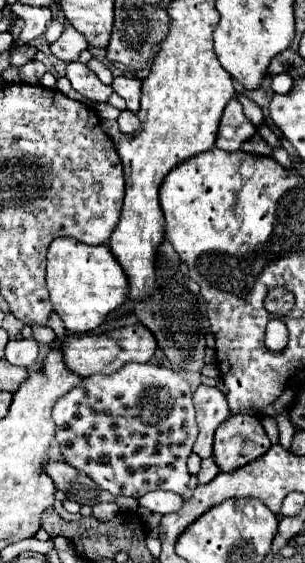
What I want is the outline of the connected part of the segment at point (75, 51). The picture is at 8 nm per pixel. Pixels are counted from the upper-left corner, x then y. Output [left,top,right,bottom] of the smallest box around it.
[49,18,87,62]

